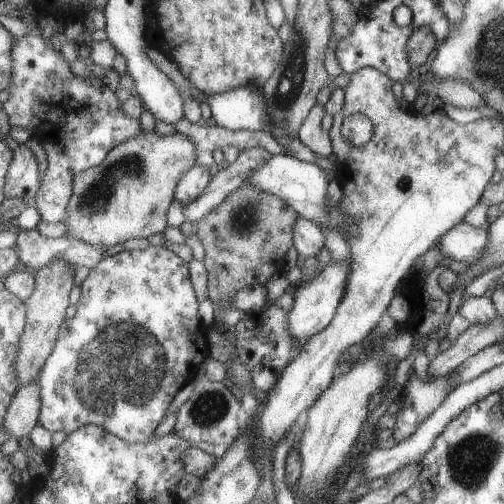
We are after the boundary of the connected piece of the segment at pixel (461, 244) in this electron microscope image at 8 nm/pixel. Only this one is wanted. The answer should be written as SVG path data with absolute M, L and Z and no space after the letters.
M459 223L448 230L438 242L439 250L445 254L446 261L453 259L473 264L477 260L483 260L490 240L489 228Z

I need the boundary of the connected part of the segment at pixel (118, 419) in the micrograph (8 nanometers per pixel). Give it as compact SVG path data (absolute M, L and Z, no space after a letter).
M164 244L161 246L149 245L146 249L141 250L123 250L116 255L104 258L97 266L90 269L88 277L81 283L80 287L81 295L77 303L77 311L72 318L66 318L63 322L55 350L39 374L38 382L41 386L42 400L39 422L51 432L64 432L67 435L87 424L95 424L103 426L129 444L147 442L158 431L171 402L177 396L177 392L193 381L199 362L206 361L211 354L211 344L207 338L206 326L199 316L199 298L195 294L195 288L193 288L193 282L189 276L189 264L168 250Z

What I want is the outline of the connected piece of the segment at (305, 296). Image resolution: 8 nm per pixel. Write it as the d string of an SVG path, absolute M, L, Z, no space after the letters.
M345 259L341 262L329 262L325 267L325 270L313 278L309 284L298 283L293 287L293 305L291 310L287 314L287 320L289 320L290 328L289 334L291 338L295 340L301 340L302 343L306 343L318 335L321 331L325 330L338 311L339 304L343 300L343 296L346 295L347 282L349 282L351 276L351 259Z

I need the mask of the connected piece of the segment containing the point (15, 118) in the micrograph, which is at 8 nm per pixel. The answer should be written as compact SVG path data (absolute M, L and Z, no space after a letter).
M30 34L17 41L11 52L14 71L13 80L6 88L9 98L2 107L9 114L11 126L31 130L48 156L49 166L33 206L43 221L65 222L75 176L99 166L115 147L139 136L143 124L125 112L115 90L105 84L92 85L84 77L73 74L71 62L49 40Z

